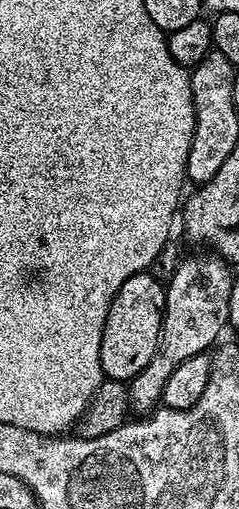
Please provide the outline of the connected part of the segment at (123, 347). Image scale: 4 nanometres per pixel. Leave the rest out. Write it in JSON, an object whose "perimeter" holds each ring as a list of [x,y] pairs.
{"perimeter":[[[149,270],[128,277],[128,281],[120,285],[120,293],[116,293],[108,309],[108,317],[104,321],[104,337],[100,341],[100,365],[105,378],[129,381],[142,372],[148,361],[152,361],[158,351],[165,304],[166,289],[163,280],[157,279]]]}

